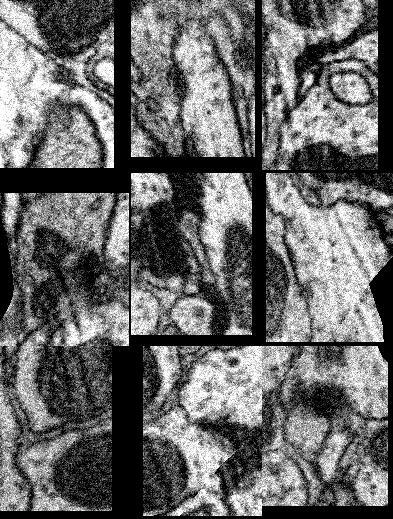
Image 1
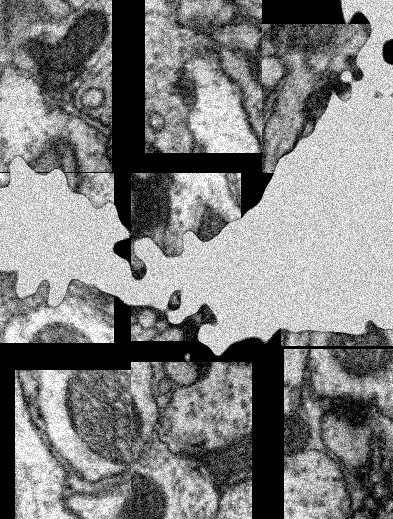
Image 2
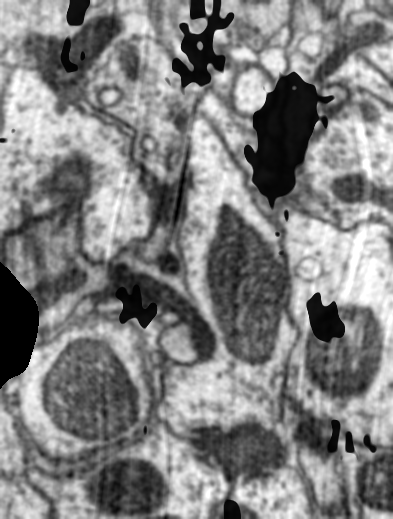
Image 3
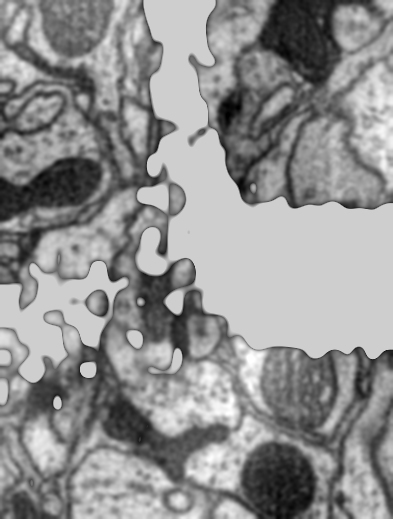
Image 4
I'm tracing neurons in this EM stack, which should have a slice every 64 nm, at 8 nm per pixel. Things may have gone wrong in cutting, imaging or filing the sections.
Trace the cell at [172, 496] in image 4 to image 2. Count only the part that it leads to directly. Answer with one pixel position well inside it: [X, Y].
[165, 491]

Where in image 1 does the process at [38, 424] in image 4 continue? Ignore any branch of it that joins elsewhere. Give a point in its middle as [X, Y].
[326, 462]

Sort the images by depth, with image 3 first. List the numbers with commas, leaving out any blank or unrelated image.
3, 2, 1, 4

